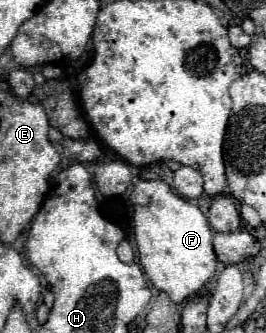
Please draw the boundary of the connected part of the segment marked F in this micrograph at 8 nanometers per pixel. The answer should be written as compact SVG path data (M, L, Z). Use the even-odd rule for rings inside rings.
M138 181L130 191L138 259L148 279L166 291L175 305L196 295L214 277L218 261L212 251L212 229L204 213L176 195L166 181Z

